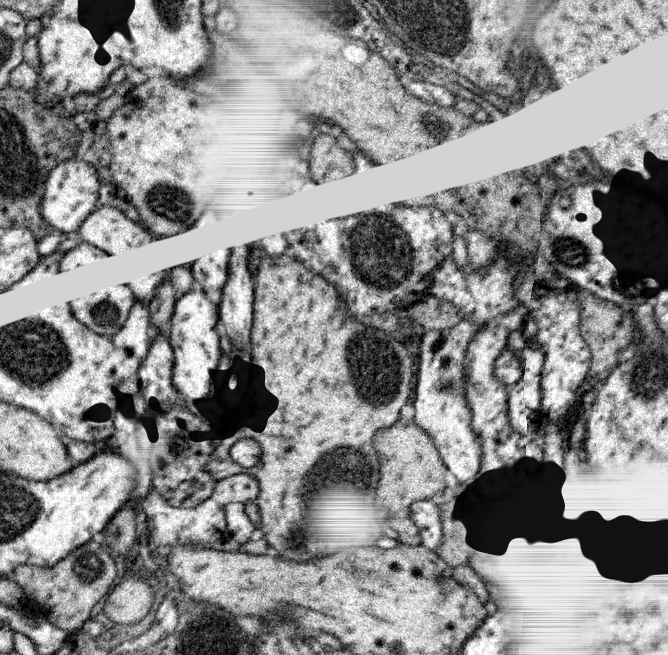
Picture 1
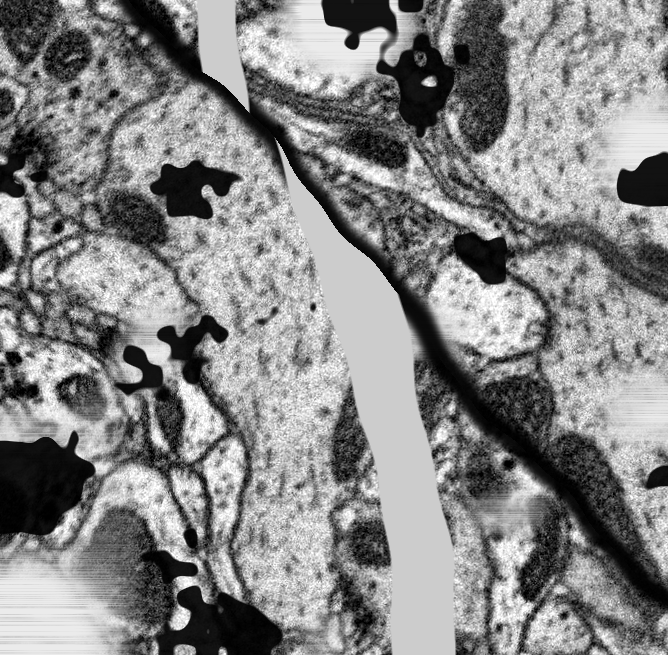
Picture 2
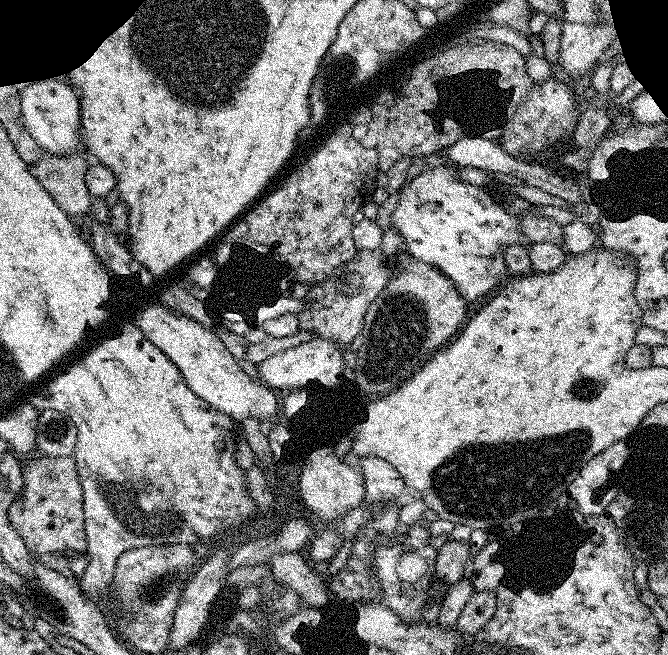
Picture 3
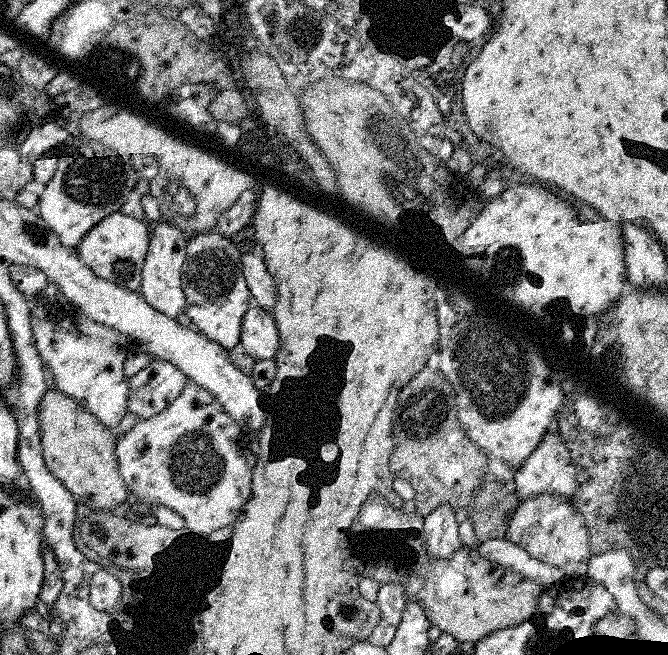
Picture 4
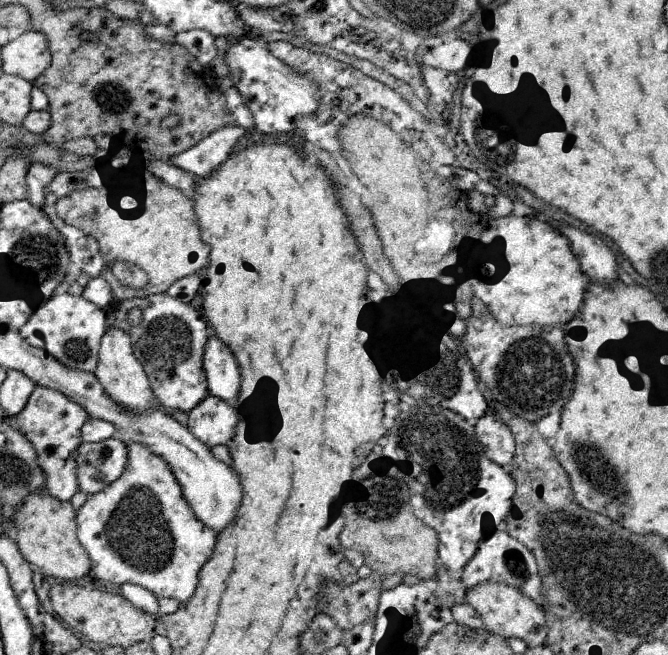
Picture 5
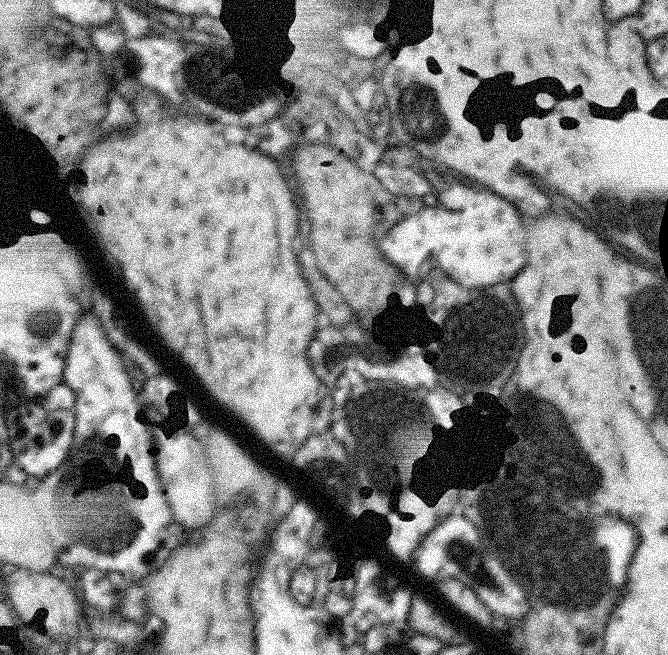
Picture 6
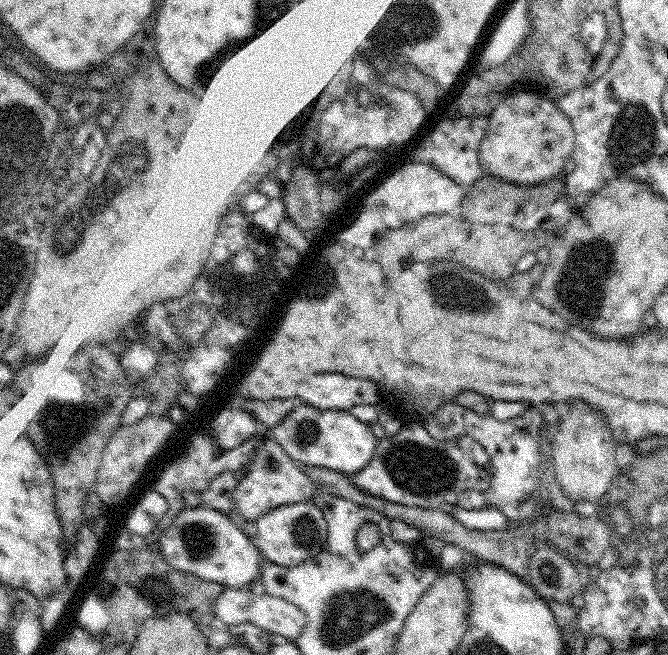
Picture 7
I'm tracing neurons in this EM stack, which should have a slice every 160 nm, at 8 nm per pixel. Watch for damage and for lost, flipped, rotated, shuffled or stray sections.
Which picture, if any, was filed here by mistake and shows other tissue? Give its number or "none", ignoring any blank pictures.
3

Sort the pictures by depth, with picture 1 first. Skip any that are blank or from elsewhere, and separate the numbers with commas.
1, 7, 4, 5, 6, 2

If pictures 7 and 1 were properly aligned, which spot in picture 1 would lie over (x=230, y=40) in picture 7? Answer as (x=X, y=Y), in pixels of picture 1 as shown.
(x=584, y=250)

